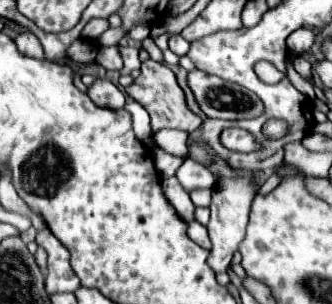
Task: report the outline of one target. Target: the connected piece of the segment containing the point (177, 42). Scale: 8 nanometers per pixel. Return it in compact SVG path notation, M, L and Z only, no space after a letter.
M177 34L177 36L171 36L169 38L169 48L171 48L171 52L175 52L179 56L185 56L187 50L189 50L189 42L183 40L181 34Z

